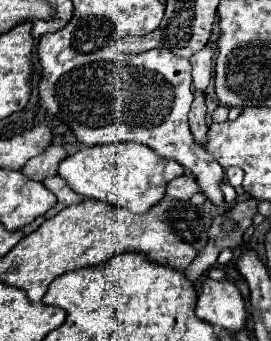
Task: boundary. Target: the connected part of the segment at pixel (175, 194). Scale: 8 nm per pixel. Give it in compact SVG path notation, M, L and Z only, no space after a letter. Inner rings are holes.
M187 174L171 180L167 186L165 186L165 192L167 196L175 198L175 200L189 200L195 192L199 192L199 186L195 188L195 180Z

